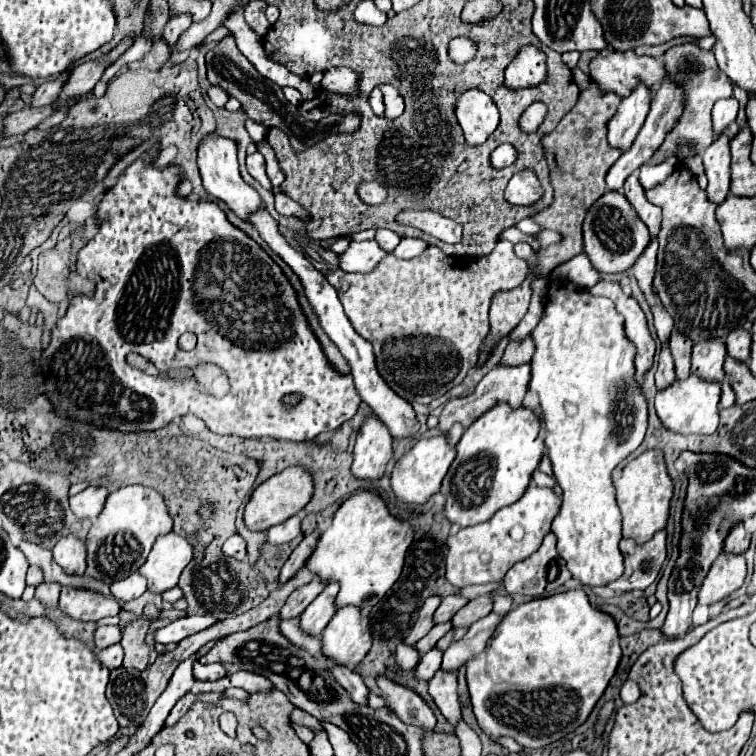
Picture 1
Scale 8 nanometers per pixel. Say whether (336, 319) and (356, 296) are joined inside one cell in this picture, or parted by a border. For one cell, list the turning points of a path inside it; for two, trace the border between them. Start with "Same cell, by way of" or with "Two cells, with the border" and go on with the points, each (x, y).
Two cells, with the border (323, 270), (324, 278), (336, 289), (338, 298), (344, 307), (344, 312), (350, 319), (354, 330), (372, 344), (376, 366), (385, 383)

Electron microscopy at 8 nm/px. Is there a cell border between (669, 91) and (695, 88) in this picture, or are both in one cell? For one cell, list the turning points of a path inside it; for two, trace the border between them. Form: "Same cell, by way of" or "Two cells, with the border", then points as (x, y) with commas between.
Two cells, with the border (669, 131), (673, 129), (677, 121), (680, 121), (681, 113), (684, 111), (685, 90), (681, 87), (681, 84), (678, 84), (676, 80), (667, 75)

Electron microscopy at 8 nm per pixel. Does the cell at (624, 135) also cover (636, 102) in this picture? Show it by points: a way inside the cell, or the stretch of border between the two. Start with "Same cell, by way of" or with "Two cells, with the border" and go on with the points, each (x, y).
Same cell, by way of (629, 132)

